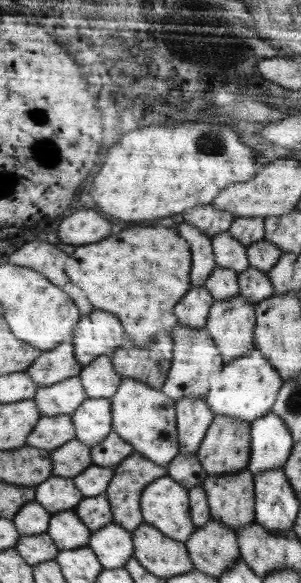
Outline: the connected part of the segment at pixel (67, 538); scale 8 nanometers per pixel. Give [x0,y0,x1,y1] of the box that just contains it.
[47,510,91,551]

